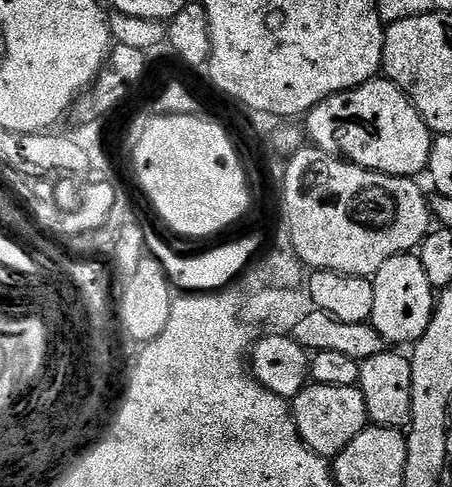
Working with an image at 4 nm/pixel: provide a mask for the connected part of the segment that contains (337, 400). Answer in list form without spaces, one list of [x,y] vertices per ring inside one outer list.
[[[310,383],[291,401],[293,425],[302,443],[316,454],[326,458],[335,458],[349,443],[367,427],[369,415],[363,402],[361,389],[354,386],[323,386]]]

